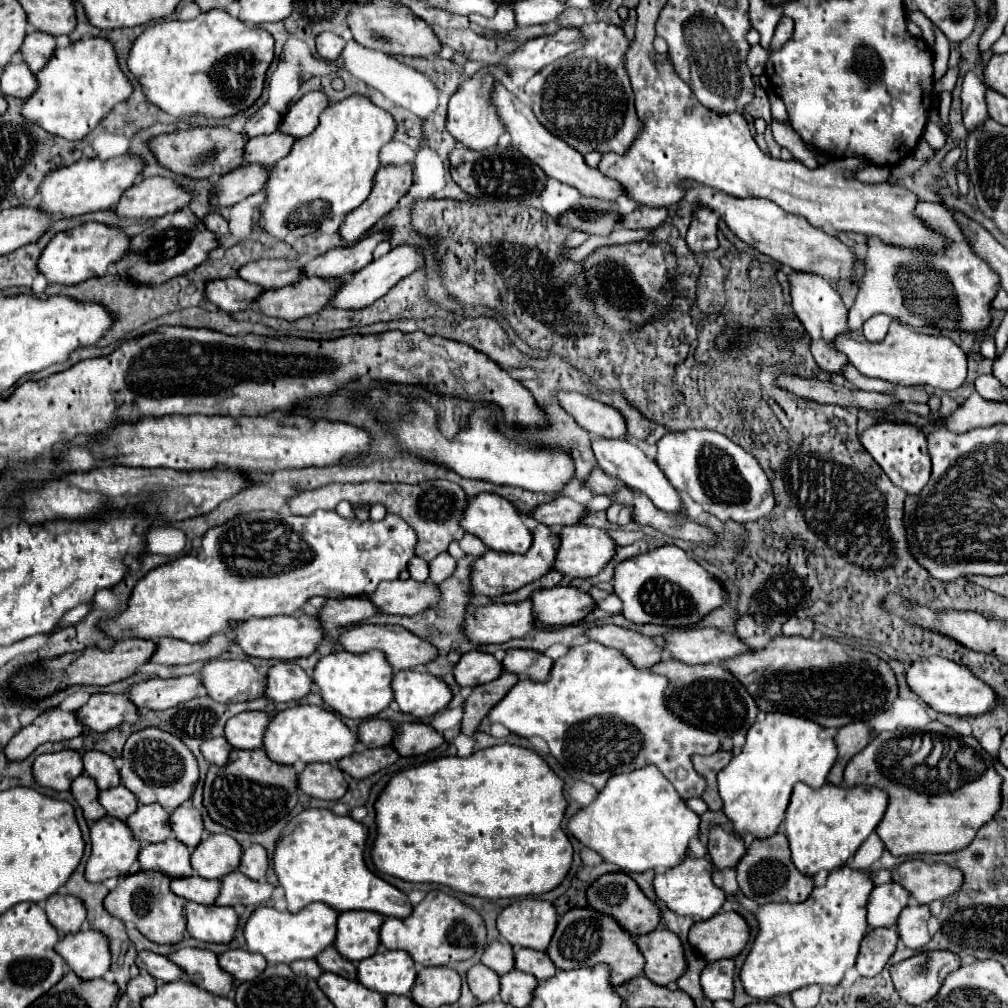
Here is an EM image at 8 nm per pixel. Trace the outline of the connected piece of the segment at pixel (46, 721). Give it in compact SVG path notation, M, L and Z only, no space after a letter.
M62 710L44 712L30 726L22 728L6 744L4 754L8 754L8 758L12 762L18 762L18 760L24 760L26 756L30 756L44 742L68 740L74 736L80 736L82 732L84 732L84 728L76 720L74 712L62 712Z

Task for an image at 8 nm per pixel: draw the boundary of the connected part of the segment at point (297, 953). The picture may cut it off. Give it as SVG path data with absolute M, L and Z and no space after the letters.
M308 904L308 908L302 908L298 914L278 912L276 908L260 906L254 910L254 914L248 918L244 926L248 952L262 954L270 966L316 958L324 948L328 948L334 942L336 916L338 914L326 904Z

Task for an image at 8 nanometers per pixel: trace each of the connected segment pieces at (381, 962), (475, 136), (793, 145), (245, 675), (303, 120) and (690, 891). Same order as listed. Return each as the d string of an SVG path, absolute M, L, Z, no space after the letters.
M400 950L374 954L358 964L358 982L380 994L404 996L416 980L414 960Z
M488 70L476 72L472 76L468 76L462 86L458 88L458 92L450 98L448 104L448 118L446 118L446 126L448 132L466 148L470 150L488 150L494 148L500 134L504 134L504 124L500 124L496 108L490 102L490 92L492 92L492 82L494 78L488 74Z
M772 122L771 130L774 140L776 140L782 148L790 150L792 156L794 156L798 162L802 162L802 164L808 166L808 168L816 168L816 166L818 166L816 156L806 148L806 144L804 144L800 136L794 132L790 126L784 126L784 124L780 124L780 122Z
M210 660L202 668L202 686L216 702L246 702L260 698L266 678L246 660Z
M308 92L304 94L296 104L288 108L288 112L282 116L280 132L290 134L294 138L308 136L314 132L320 112L328 106L328 100L322 92Z
M686 856L678 866L658 872L652 880L656 896L678 916L690 916L694 920L708 920L722 908L726 894L712 882L712 862L706 858Z

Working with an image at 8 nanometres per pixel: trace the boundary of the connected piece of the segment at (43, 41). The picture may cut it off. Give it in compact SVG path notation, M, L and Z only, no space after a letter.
M30 32L26 38L24 38L24 44L20 48L22 52L22 58L24 62L28 64L30 72L40 72L40 68L44 68L44 64L50 60L52 52L54 52L56 44L54 44L54 38L44 34L44 32Z

